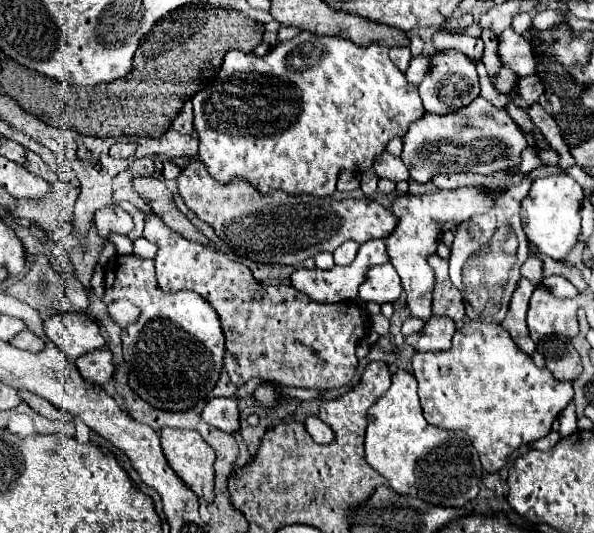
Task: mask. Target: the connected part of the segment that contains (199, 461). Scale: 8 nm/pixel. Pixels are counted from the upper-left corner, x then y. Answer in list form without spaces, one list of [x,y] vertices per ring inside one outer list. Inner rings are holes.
[[[161,430],[161,446],[175,474],[205,502],[213,500],[215,452],[195,430]]]

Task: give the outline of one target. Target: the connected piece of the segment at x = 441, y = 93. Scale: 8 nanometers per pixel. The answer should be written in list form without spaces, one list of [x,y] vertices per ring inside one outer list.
[[[447,50],[445,54],[437,54],[431,62],[429,74],[423,78],[423,82],[417,86],[419,96],[423,100],[423,106],[431,114],[451,114],[459,108],[471,104],[479,96],[479,78],[475,66],[469,62],[469,58],[457,50]]]

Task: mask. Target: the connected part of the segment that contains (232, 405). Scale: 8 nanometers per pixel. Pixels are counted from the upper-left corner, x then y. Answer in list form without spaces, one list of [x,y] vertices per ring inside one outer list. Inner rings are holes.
[[[211,398],[203,412],[203,420],[223,432],[237,432],[239,430],[239,410],[235,398]]]

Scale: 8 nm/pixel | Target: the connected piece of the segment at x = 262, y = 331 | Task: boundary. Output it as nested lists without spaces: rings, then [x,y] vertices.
[[[155,212],[145,216],[145,230],[143,236],[149,242],[157,244],[155,268],[157,268],[157,282],[159,288],[165,292],[177,290],[193,290],[201,294],[221,316],[221,326],[225,334],[225,370],[235,386],[243,386],[249,378],[261,378],[265,382],[273,382],[279,386],[293,386],[293,388],[339,388],[345,386],[357,370],[357,356],[355,348],[365,338],[369,330],[369,322],[365,328],[365,316],[357,306],[357,300],[337,302],[337,304],[317,304],[309,296],[297,292],[291,286],[263,286],[259,284],[251,270],[227,258],[223,252],[207,248],[197,242],[189,242],[181,234],[173,232],[161,216]]]

